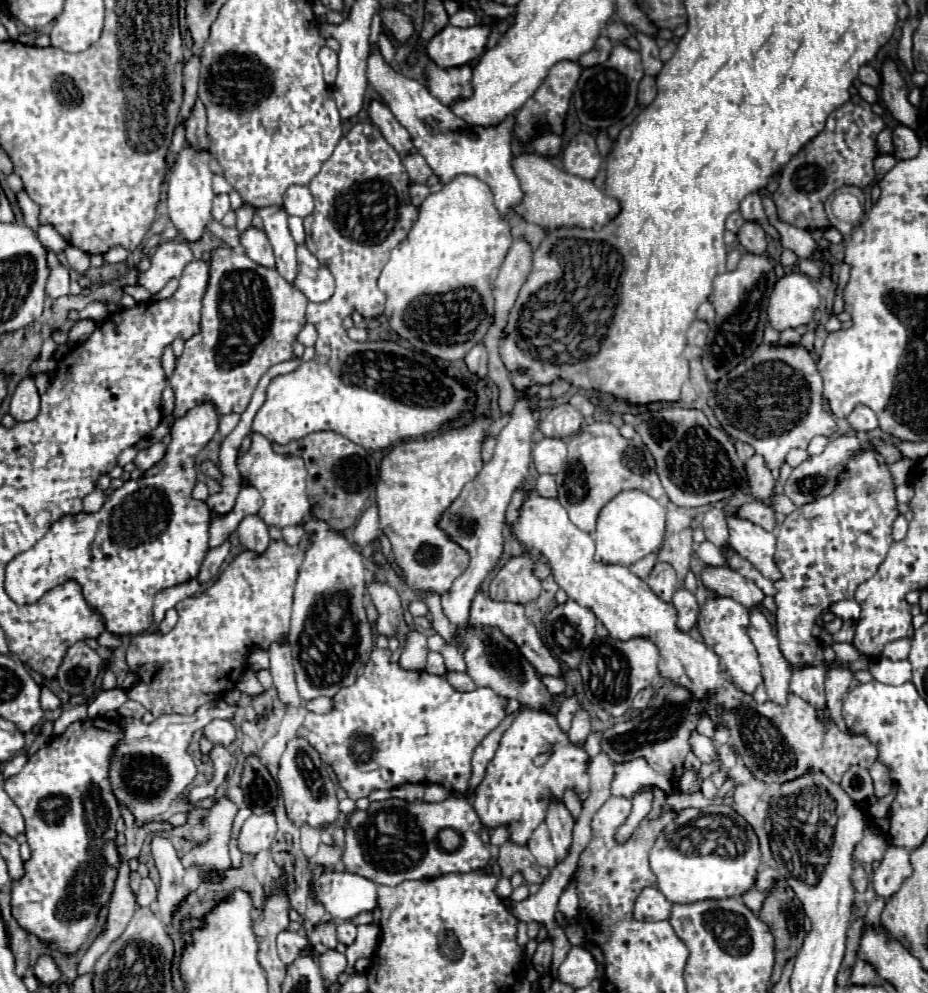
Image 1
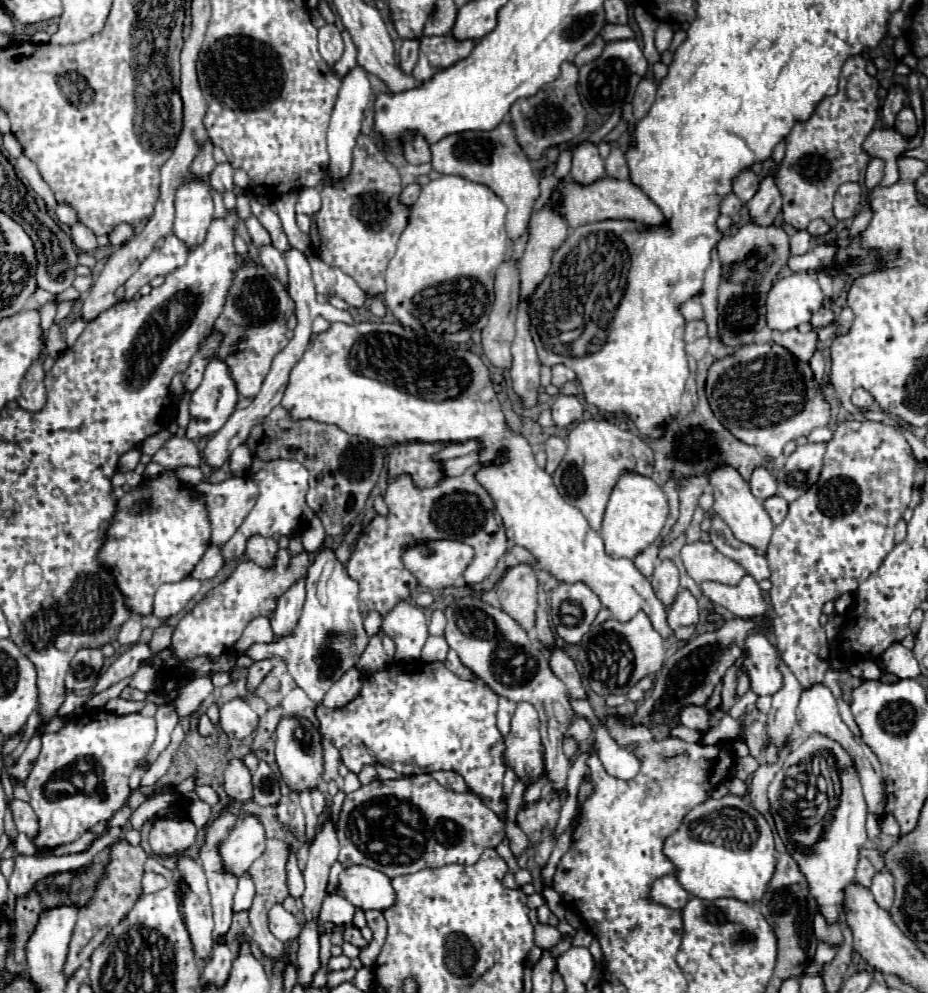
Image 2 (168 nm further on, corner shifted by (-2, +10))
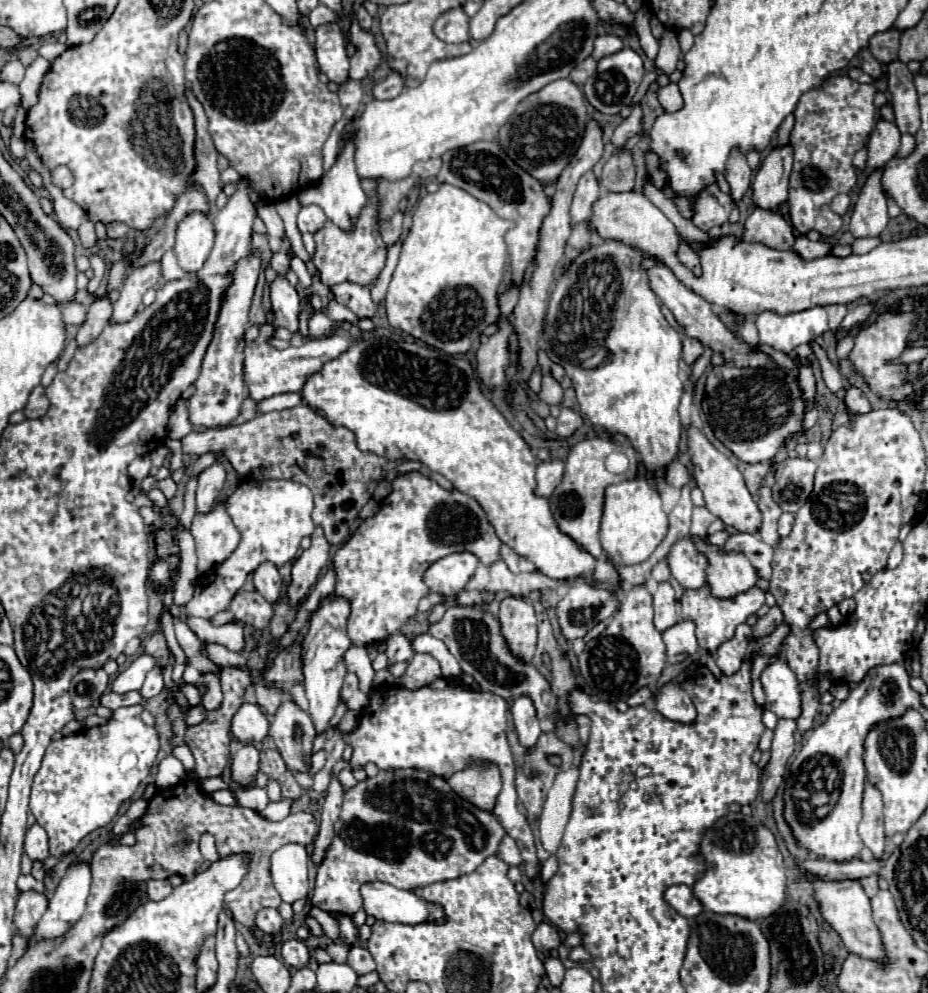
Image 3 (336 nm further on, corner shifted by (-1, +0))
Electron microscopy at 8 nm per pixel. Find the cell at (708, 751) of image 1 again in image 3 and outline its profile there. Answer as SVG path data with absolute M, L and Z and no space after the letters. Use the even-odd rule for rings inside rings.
M673 682L661 688L661 692L655 698L655 704L657 704L657 712L663 714L667 720L681 722L681 724L693 724L697 718L695 706L689 694L685 690L677 690Z

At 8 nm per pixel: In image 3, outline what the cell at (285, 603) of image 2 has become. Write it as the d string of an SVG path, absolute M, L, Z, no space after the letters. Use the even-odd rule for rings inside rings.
M319 526L311 534L311 540L311 548L297 558L291 570L291 584L287 590L287 604L291 608L297 608L301 604L309 588L317 582L317 576L329 558L329 544L325 542L325 536L321 534Z

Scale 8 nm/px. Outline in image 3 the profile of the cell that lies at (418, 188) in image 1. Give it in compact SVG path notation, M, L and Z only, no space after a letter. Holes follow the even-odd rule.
M395 212L383 230L383 240L387 242L387 246L397 242L397 238L401 236L401 224L403 224L403 212Z

